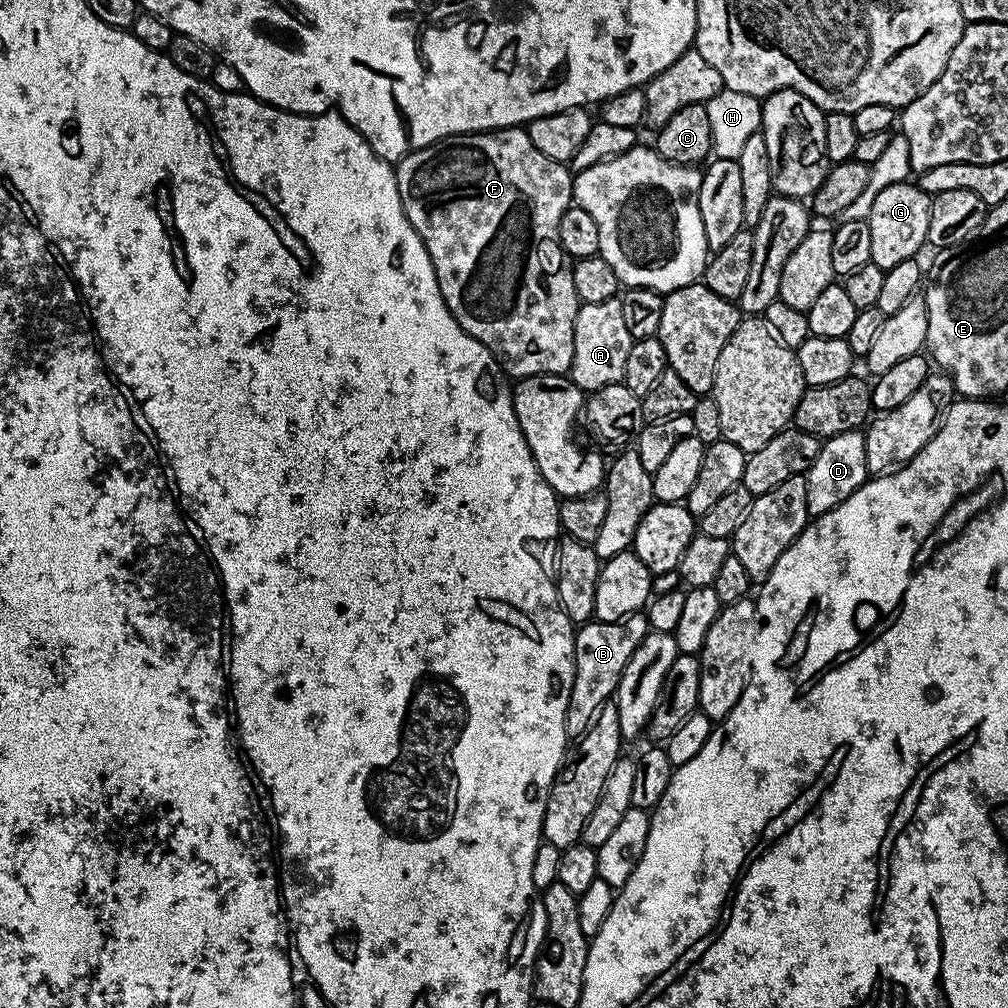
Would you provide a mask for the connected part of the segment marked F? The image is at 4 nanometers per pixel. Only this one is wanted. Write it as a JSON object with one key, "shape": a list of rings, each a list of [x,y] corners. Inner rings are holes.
{"shape":[[[520,126],[449,136],[447,140],[439,140],[437,144],[407,152],[395,165],[394,171],[398,182],[398,194],[402,198],[402,210],[410,226],[414,226],[418,238],[422,238],[426,246],[430,262],[434,266],[434,274],[438,278],[438,290],[442,290],[442,298],[462,326],[462,330],[478,338],[478,342],[482,342],[482,346],[490,350],[490,354],[500,363],[504,375],[509,378],[565,375],[571,369],[574,358],[574,318],[581,306],[578,294],[574,294],[573,261],[562,250],[562,242],[558,238],[558,224],[562,222],[562,214],[566,214],[566,210],[574,204],[573,173],[561,161],[546,158],[546,154],[542,154],[542,150],[538,150],[538,146],[530,142],[527,131]]]}

